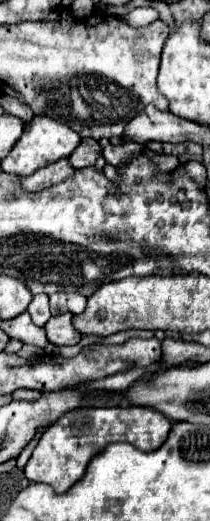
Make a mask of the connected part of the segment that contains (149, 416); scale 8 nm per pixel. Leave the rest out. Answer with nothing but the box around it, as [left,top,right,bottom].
[24,408,172,494]

